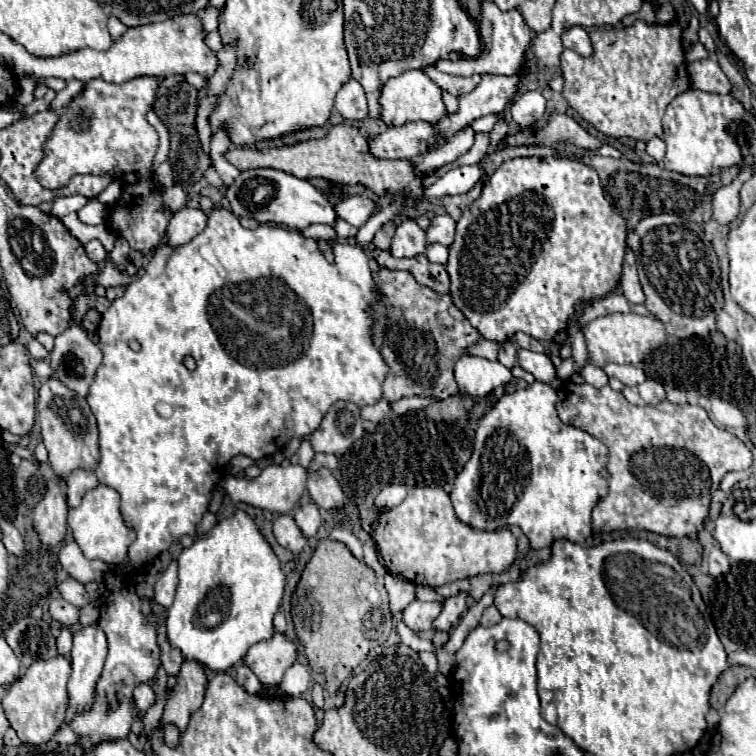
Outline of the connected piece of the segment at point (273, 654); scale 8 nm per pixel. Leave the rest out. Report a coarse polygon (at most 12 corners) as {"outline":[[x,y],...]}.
{"outline":[[280,632],[248,648],[244,664],[278,686],[298,646]]}

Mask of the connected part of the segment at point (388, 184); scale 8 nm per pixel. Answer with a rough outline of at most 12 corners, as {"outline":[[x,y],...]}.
{"outline":[[338,124],[284,148],[232,148],[238,170],[362,184],[378,196],[420,196],[408,160],[378,160],[366,136]]}

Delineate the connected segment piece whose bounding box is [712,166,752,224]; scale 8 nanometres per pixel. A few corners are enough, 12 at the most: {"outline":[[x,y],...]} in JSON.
{"outline":[[742,168],[738,178],[712,198],[712,214],[720,224],[738,216],[738,188],[752,174]]}

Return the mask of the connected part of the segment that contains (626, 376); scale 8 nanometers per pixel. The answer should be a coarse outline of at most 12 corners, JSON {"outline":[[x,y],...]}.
{"outline":[[608,362],[602,370],[622,384],[634,386],[646,380],[644,370]]}

